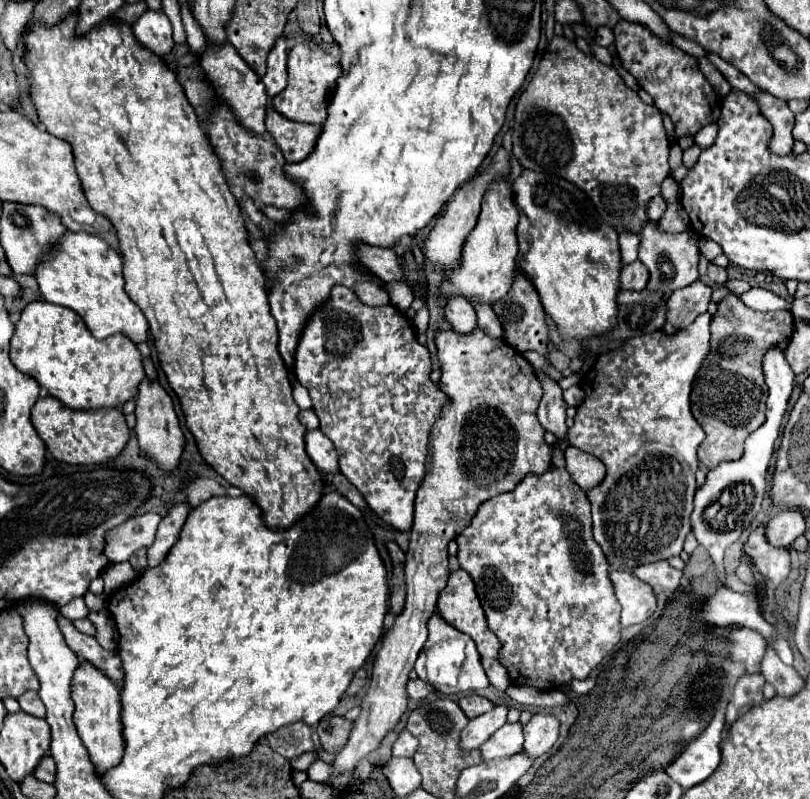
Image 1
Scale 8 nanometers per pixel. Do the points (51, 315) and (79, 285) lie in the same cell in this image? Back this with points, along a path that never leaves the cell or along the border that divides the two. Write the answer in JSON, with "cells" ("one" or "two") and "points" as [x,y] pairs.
{"cells":"two","points":[[41,299],[74,310],[76,314],[79,314],[84,319],[85,325],[93,337],[103,340],[117,333],[124,333],[135,343]]}

